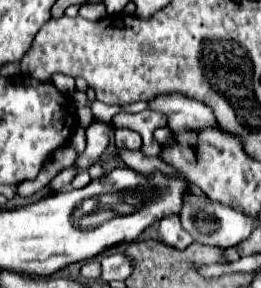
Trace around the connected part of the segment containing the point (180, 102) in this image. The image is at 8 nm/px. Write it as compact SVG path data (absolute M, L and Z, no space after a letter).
M182 93L158 95L152 101L148 101L148 107L152 111L164 113L168 117L168 127L172 131L216 125L214 113L210 113L210 109L204 103L198 103L196 99L190 99Z

